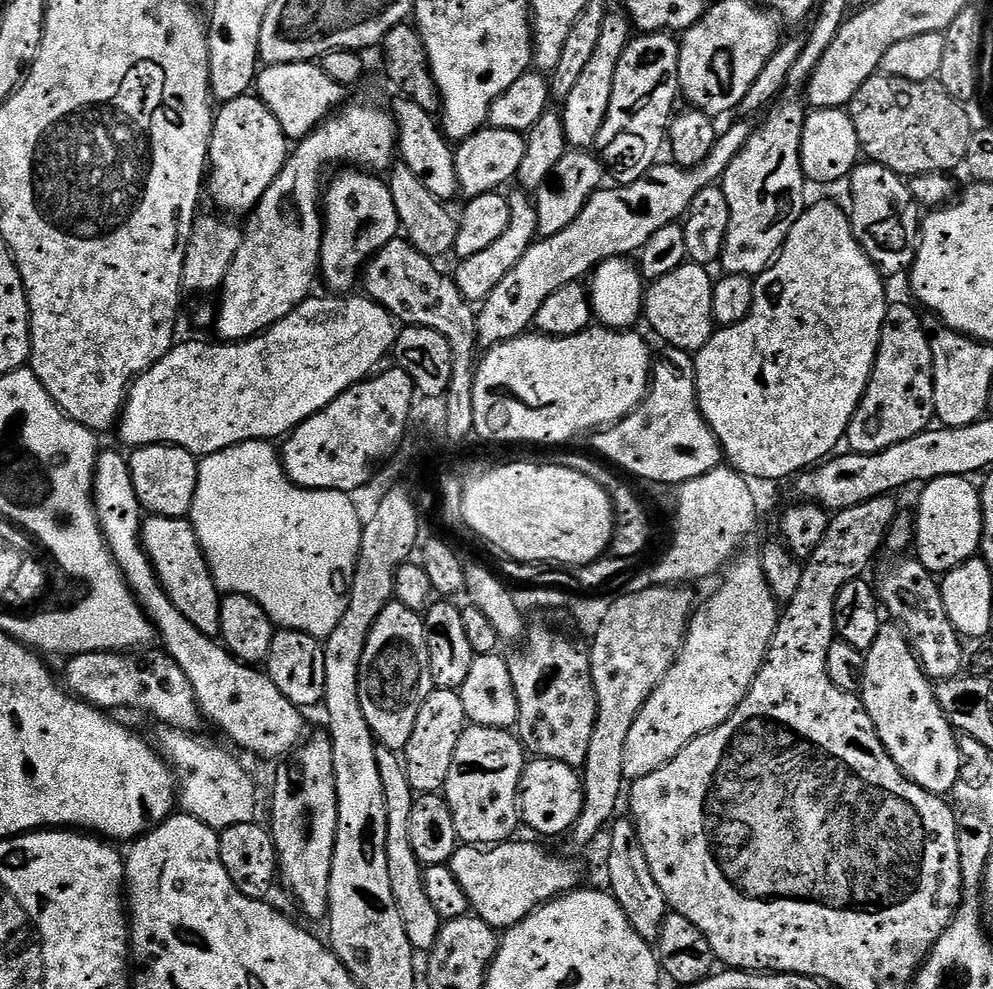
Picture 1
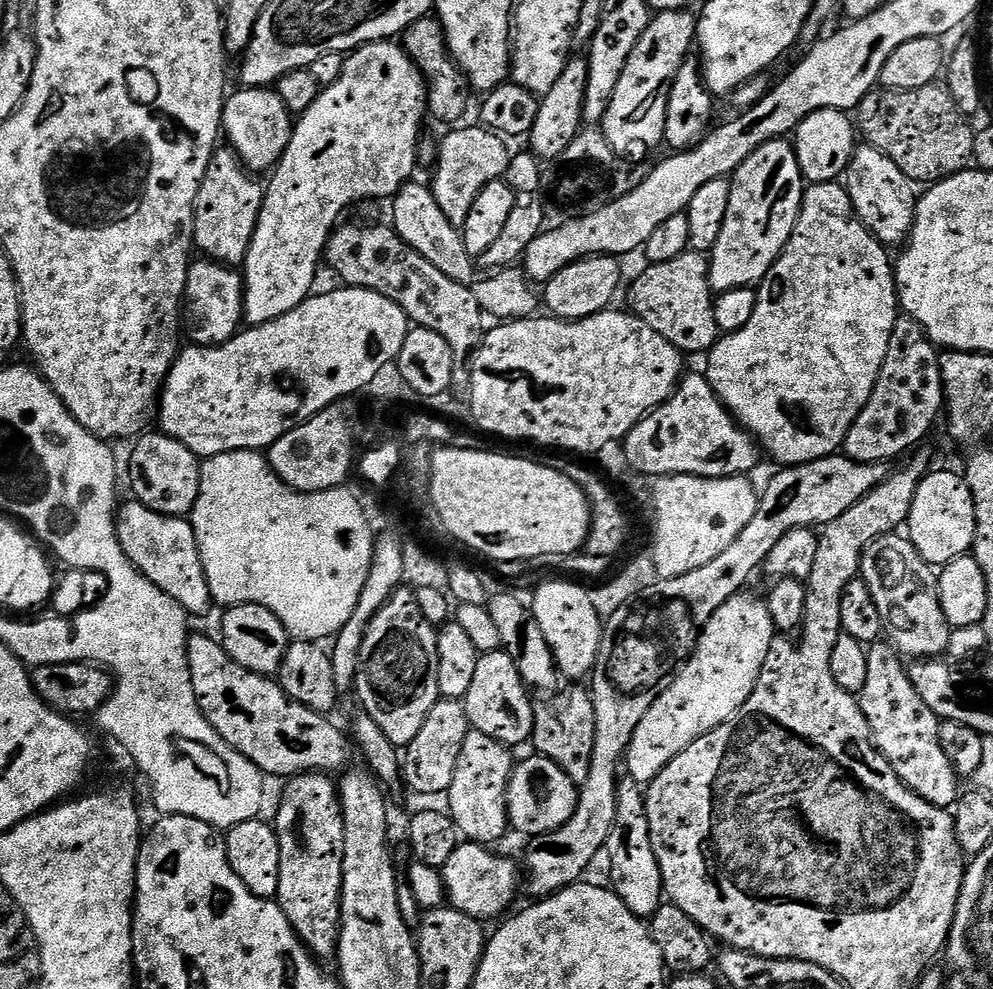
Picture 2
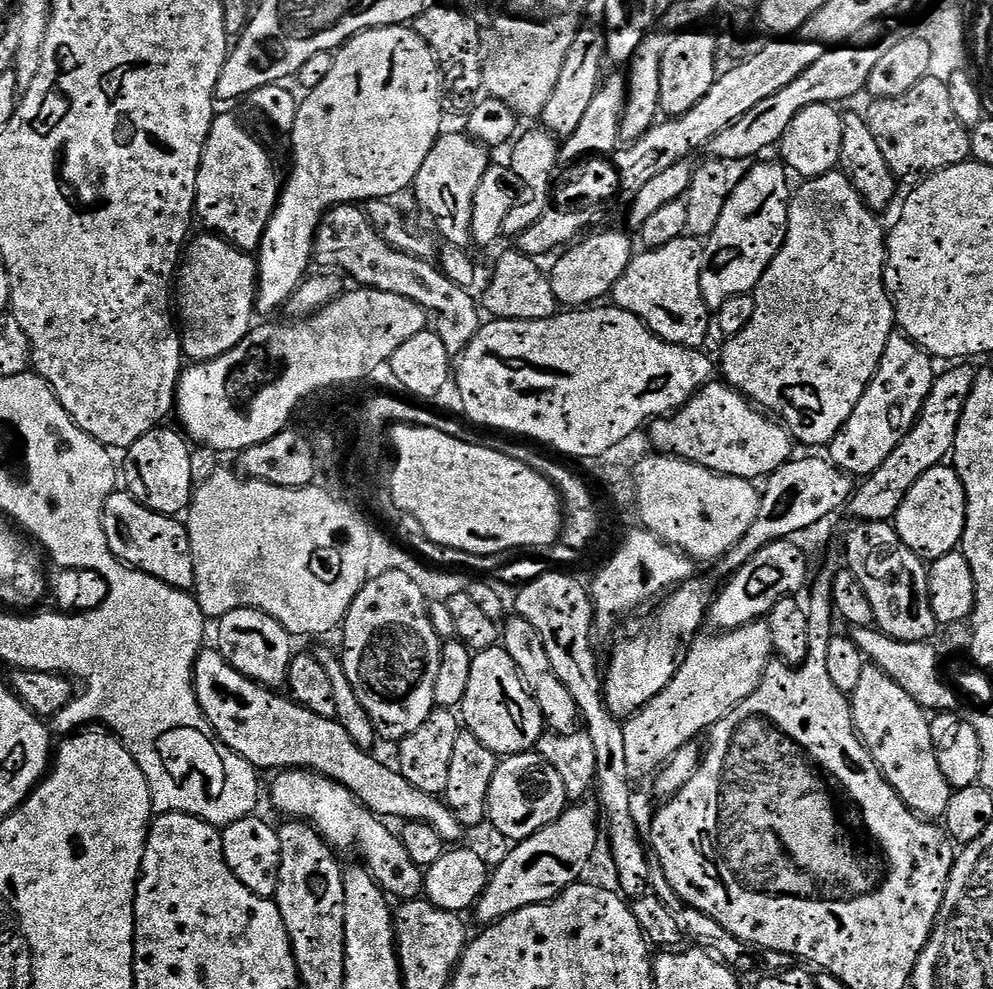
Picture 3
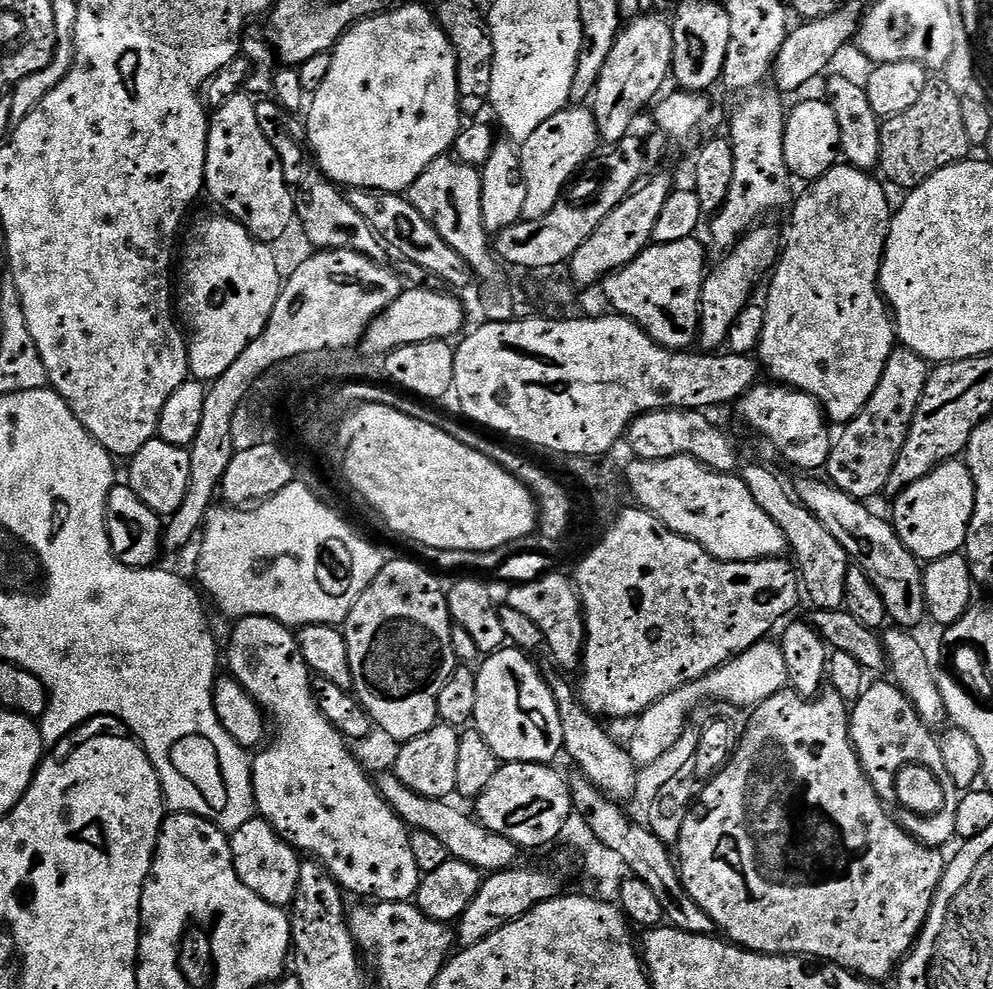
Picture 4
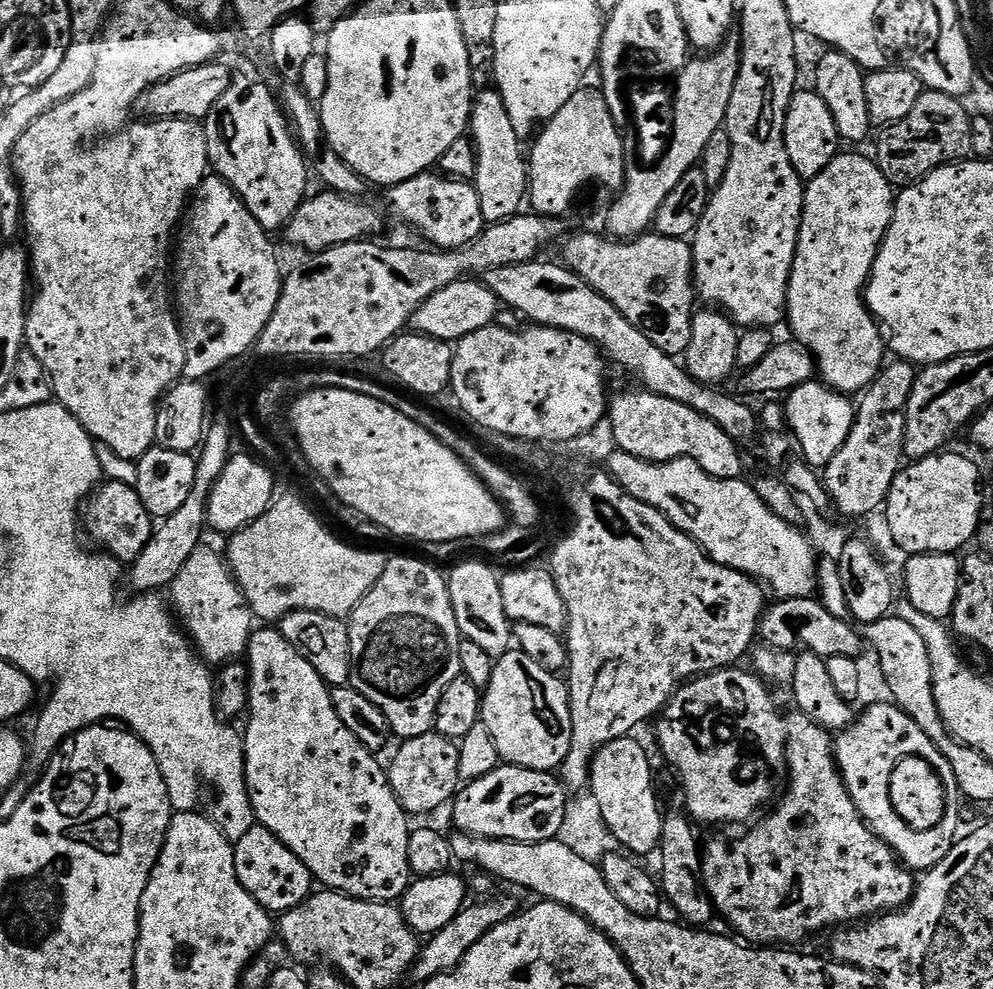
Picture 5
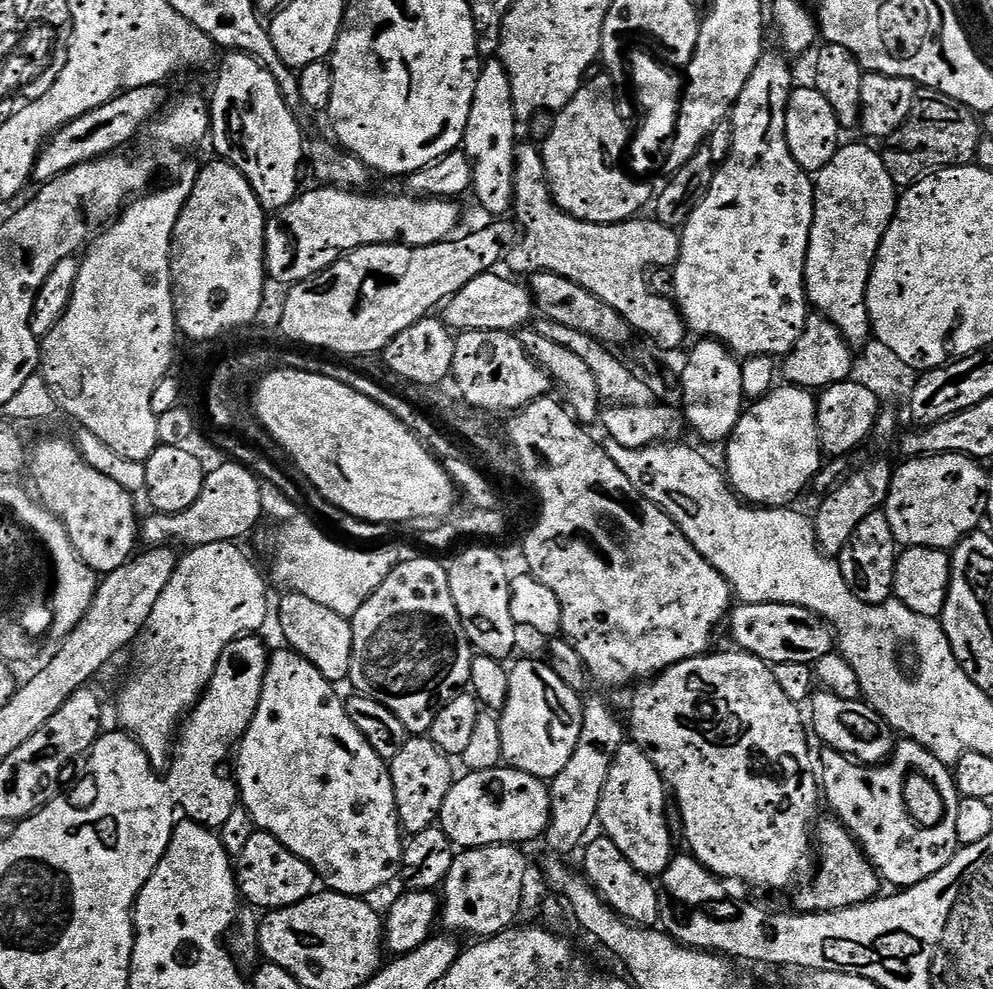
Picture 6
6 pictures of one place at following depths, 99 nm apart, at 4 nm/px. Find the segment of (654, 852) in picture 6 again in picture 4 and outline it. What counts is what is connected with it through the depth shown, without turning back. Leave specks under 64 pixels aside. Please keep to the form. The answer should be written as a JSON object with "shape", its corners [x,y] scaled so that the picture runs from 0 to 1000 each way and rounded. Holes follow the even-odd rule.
{"shape":[[[564,684],[551,685],[552,694],[562,712],[562,726],[566,728],[566,742],[568,743],[567,759],[572,760],[580,777],[584,776],[583,784],[595,793],[599,793],[609,805],[621,810],[629,811],[640,801],[640,781],[642,775],[637,770],[631,755],[624,752],[607,736],[605,729],[597,724],[584,711],[581,701]]]}

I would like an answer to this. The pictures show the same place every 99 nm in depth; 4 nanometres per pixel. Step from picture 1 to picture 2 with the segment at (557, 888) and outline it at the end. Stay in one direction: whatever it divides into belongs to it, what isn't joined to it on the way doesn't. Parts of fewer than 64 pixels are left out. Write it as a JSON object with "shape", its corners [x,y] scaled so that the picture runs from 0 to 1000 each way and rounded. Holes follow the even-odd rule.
{"shape":[[[460,852],[457,863],[453,863],[445,879],[450,913],[465,924],[476,926],[484,932],[492,932],[491,930],[497,929],[498,926],[507,927],[520,906],[520,897],[523,894],[525,897],[526,894],[521,871],[519,874],[508,866],[494,866],[491,861],[494,860],[486,853]]]}

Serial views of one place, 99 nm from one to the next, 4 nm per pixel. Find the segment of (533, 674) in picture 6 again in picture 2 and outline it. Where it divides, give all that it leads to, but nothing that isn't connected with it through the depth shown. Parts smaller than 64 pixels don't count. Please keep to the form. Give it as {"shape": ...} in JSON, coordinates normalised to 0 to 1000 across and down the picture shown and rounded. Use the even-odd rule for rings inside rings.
{"shape":[[[506,657],[502,659],[488,659],[481,669],[481,677],[477,677],[477,690],[473,690],[473,698],[466,706],[467,717],[471,720],[471,731],[478,739],[497,746],[509,754],[535,749],[538,728],[538,708],[535,708],[533,697],[528,687],[522,681],[518,669]]]}

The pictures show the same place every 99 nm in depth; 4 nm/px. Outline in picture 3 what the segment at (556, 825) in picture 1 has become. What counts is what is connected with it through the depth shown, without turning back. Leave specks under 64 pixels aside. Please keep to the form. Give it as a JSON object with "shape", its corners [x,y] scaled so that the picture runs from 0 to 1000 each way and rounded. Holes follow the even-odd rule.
{"shape":[[[543,759],[524,760],[521,764],[509,764],[499,774],[499,787],[495,791],[495,804],[491,806],[493,833],[501,837],[512,851],[523,851],[534,847],[542,839],[557,833],[568,818],[573,816],[572,800],[558,775],[544,765]]]}

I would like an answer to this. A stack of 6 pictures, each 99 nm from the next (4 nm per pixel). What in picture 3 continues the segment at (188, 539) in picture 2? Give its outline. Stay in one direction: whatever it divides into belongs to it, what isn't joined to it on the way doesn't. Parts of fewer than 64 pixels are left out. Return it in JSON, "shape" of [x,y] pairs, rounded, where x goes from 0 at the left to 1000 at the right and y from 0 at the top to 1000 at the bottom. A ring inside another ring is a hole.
{"shape":[[[118,495],[105,509],[105,535],[111,556],[130,574],[153,581],[171,594],[196,596],[197,563],[193,561],[188,533],[178,523],[159,520],[140,510],[128,495]]]}

